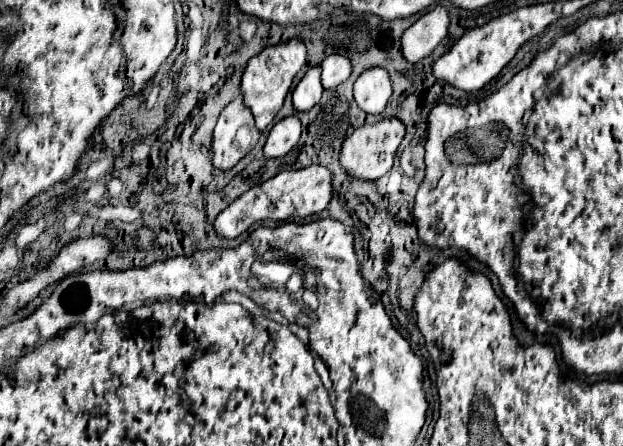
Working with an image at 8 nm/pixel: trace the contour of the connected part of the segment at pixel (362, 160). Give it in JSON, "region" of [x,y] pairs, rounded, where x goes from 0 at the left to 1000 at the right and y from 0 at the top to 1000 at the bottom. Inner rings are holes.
{"region":[[[612,269],[602,278],[586,278],[583,287],[573,287],[554,318],[544,345],[544,368],[557,386],[560,404],[576,408],[605,408],[615,399],[634,359],[634,341],[650,305],[650,283],[640,269]]]}

